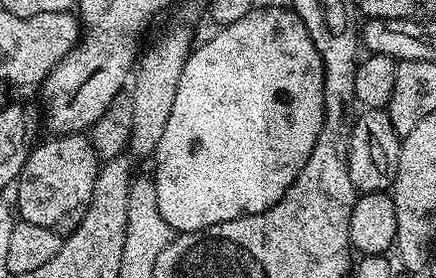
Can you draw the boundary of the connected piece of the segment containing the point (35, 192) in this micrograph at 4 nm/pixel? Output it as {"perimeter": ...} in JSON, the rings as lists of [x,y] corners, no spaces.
{"perimeter":[[[85,133],[59,134],[50,136],[47,142],[39,141],[31,150],[16,183],[16,191],[18,190],[17,217],[28,224],[40,224],[40,228],[54,230],[60,236],[69,234],[71,230],[77,228],[80,220],[84,220],[84,212],[88,212],[92,192],[96,188],[99,165],[98,153]]]}

